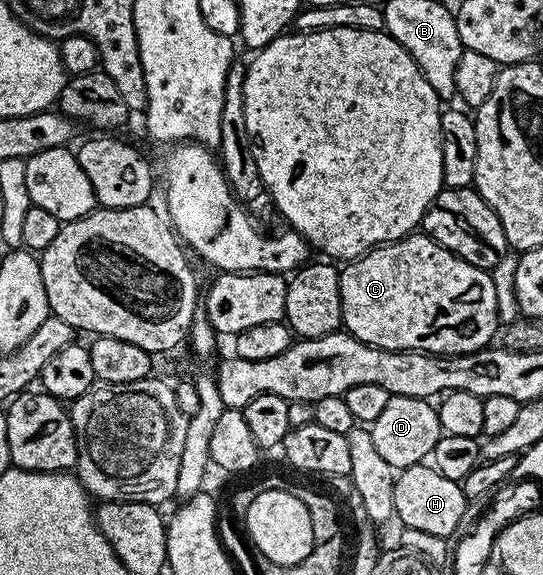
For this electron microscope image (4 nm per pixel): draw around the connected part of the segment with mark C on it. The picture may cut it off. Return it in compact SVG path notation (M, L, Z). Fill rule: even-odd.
M414 232L397 242L386 242L384 246L376 246L373 250L351 262L344 263L341 275L341 303L343 304L343 316L341 321L348 333L354 334L363 344L371 344L375 348L384 350L418 350L424 354L470 354L476 350L486 349L493 337L499 334L499 319L497 317L497 300L495 298L495 284L490 271L475 268L475 264L467 264L459 256L452 254L447 248L443 248L434 238L428 238L424 232Z

